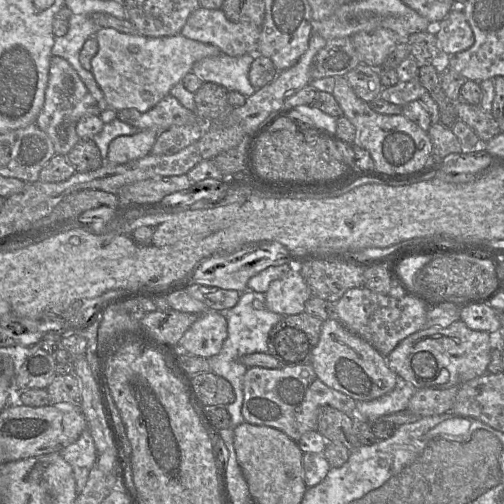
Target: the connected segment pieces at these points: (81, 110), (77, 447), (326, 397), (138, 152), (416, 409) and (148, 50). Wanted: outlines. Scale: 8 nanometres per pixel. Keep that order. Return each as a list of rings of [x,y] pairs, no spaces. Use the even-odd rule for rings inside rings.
[[[51,56],[45,101],[36,124],[51,139],[55,153],[67,155],[81,139],[76,132],[78,121],[86,115],[100,115],[97,101],[71,64],[60,56]]]
[[[89,429],[59,453],[72,467],[78,495],[84,489],[89,473],[97,462],[97,450]]]
[[[311,364],[278,369],[248,368],[244,376],[243,393],[242,415],[245,422],[276,428],[295,442],[306,432],[317,430],[318,410],[322,406],[336,408],[355,420],[365,420],[359,417],[356,400],[325,385]]]
[[[140,130],[132,135],[114,138],[109,145],[107,161],[113,164],[124,164],[148,155],[151,153],[157,135],[154,130]]]
[[[459,386],[446,389],[419,389],[411,398],[407,410],[419,417],[433,417],[449,413]]]
[[[101,27],[95,34],[98,51],[91,59],[91,71],[108,107],[117,111],[133,108],[145,112],[153,108],[180,82],[199,60],[218,56],[222,51],[212,44],[182,36],[128,34],[112,27]]]

